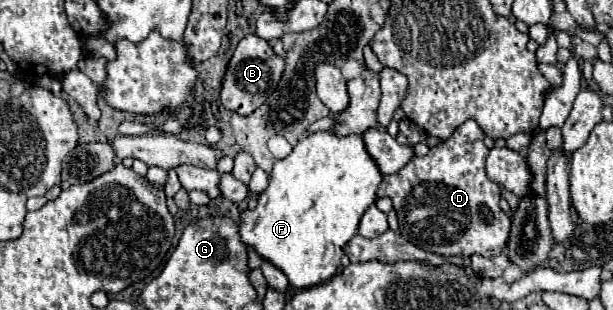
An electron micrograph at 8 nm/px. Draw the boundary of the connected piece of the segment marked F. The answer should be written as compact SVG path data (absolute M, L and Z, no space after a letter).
M313 132L301 138L293 152L273 166L267 190L257 198L255 210L241 214L241 240L257 250L257 254L275 264L293 288L311 288L335 276L345 244L357 234L363 212L377 200L377 188L383 174L377 162L369 156L363 136L337 136L335 132Z

